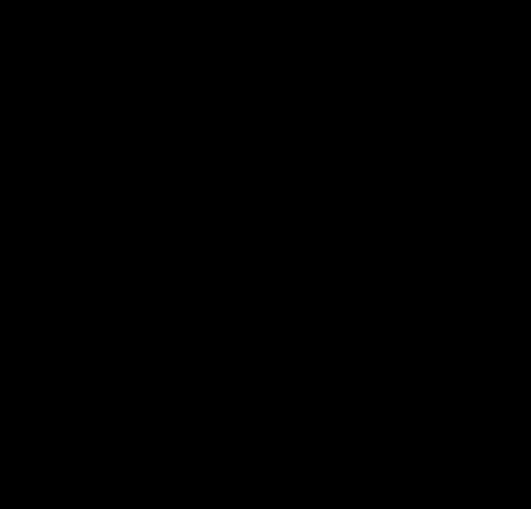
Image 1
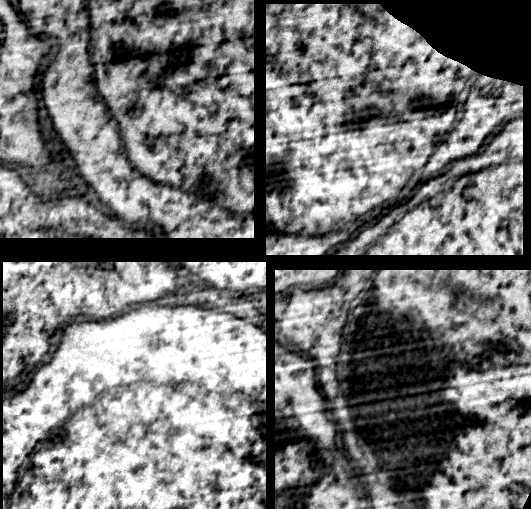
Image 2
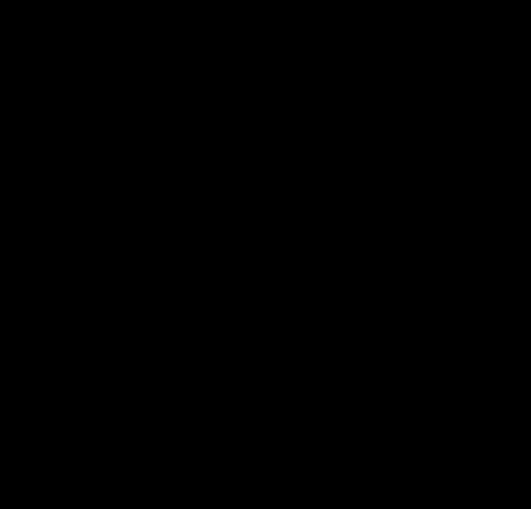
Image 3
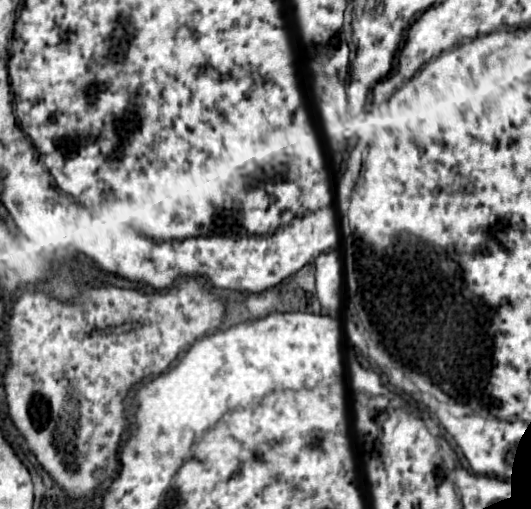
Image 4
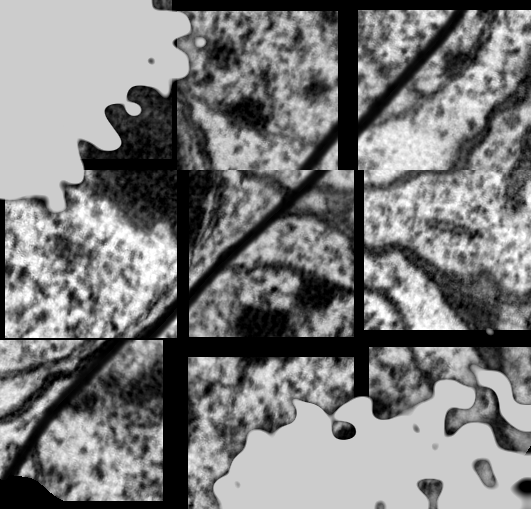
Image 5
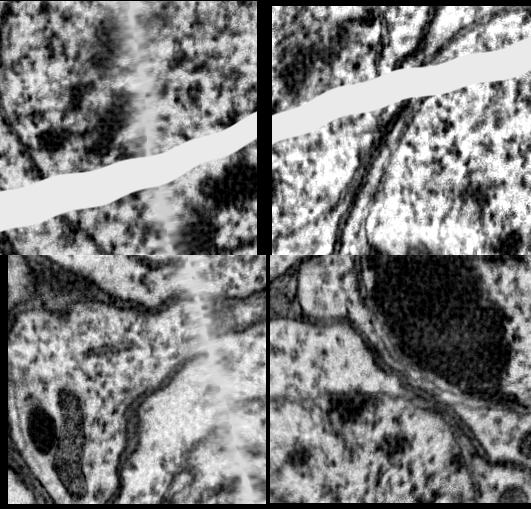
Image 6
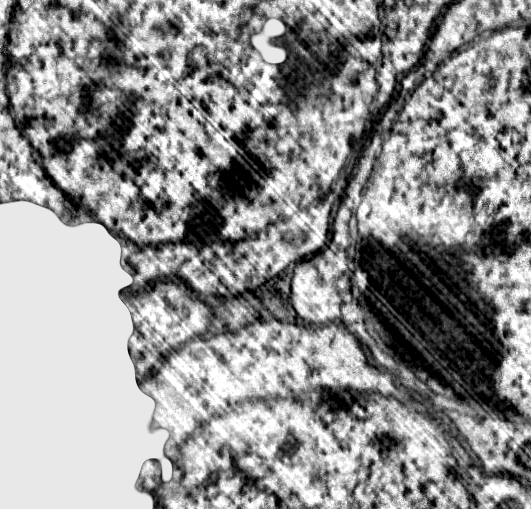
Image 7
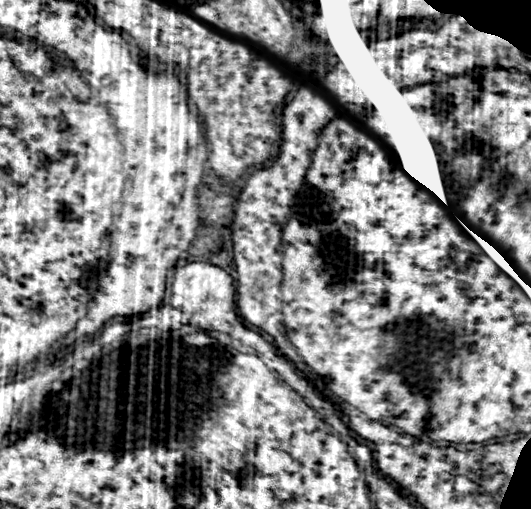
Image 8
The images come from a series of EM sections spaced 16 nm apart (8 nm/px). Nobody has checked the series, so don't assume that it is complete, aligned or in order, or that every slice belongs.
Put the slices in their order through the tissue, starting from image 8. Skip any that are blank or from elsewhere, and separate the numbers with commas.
8, 7, 6, 5, 4, 2

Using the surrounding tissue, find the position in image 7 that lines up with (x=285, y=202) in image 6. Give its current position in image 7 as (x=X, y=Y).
(x=276, y=189)

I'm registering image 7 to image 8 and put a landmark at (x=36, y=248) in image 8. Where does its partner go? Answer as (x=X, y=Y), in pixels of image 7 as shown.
(x=331, y=462)

